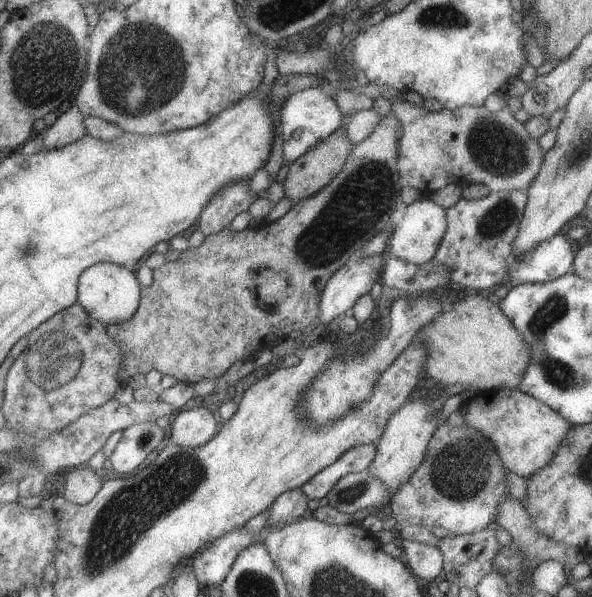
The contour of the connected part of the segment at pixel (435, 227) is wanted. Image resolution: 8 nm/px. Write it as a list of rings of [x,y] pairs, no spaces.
[[[425,196],[405,208],[402,218],[390,229],[386,242],[386,255],[416,265],[433,260],[434,253],[438,250],[438,245],[446,230],[444,209]]]

